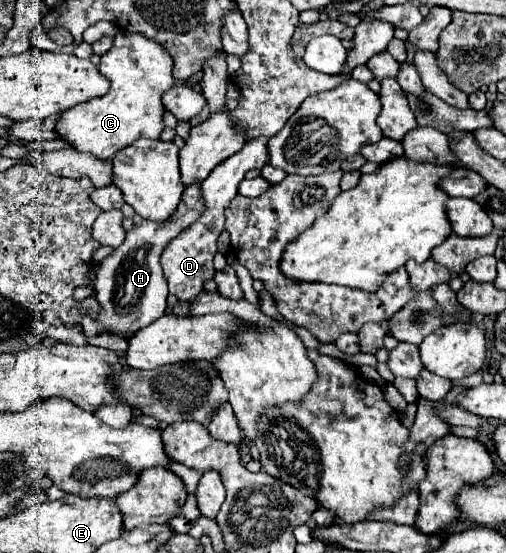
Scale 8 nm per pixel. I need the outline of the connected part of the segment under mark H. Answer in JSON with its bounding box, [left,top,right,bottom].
[95,182,205,334]

